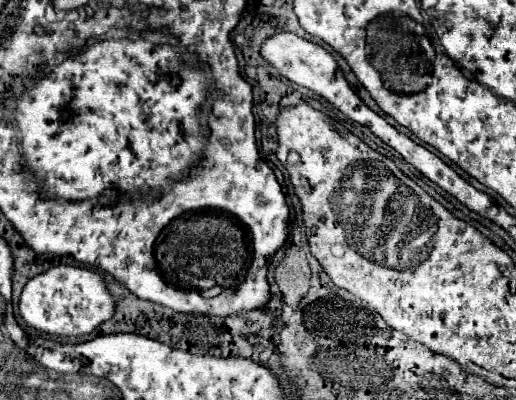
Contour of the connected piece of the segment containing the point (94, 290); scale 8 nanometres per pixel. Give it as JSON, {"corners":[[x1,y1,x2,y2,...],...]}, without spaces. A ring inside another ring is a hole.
{"corners":[[56,266,32,278,20,296,22,320,42,332,56,336,84,336,96,330,106,318,114,314,114,298,104,286,104,278,92,270,76,266]]}

